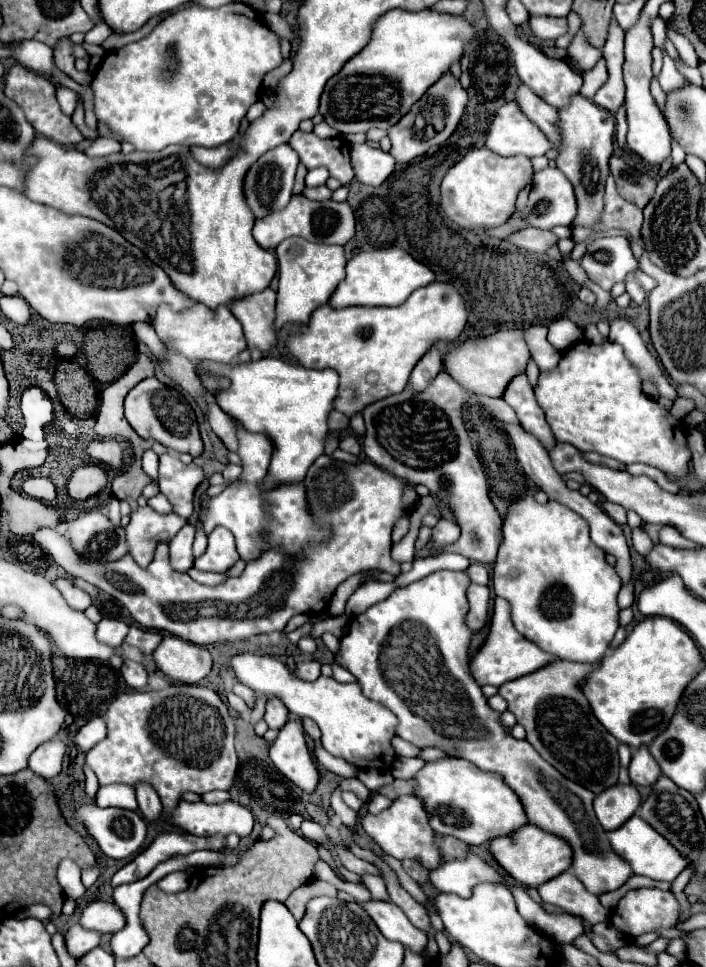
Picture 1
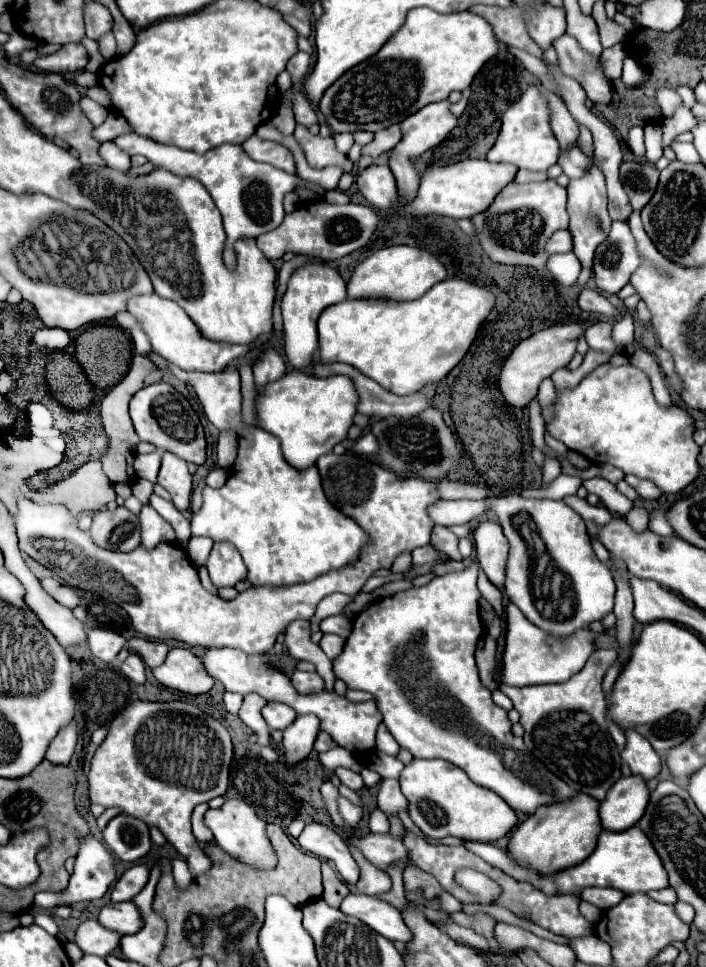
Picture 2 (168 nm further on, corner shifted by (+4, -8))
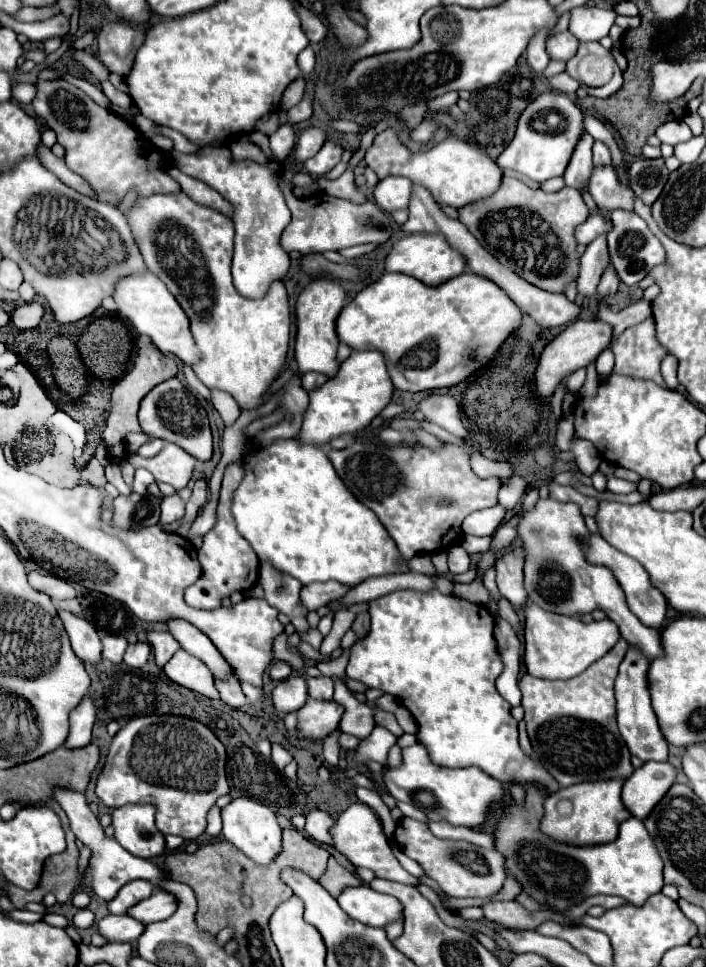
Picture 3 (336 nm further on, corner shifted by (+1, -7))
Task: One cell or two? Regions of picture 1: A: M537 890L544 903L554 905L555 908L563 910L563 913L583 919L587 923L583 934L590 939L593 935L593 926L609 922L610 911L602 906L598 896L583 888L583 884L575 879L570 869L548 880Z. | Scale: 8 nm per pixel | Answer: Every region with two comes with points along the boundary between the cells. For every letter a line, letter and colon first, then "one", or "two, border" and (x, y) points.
A: one

